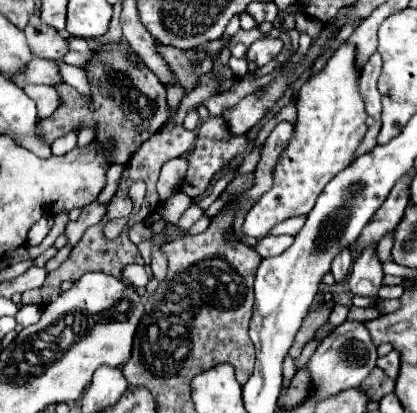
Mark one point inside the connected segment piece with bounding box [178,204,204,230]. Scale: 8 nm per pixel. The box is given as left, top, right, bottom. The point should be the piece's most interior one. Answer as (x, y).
(194, 213)

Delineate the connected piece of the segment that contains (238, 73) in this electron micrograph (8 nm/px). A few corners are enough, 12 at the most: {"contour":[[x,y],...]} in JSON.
{"contour":[[230,58],[228,66],[236,78],[248,74],[244,58]]}

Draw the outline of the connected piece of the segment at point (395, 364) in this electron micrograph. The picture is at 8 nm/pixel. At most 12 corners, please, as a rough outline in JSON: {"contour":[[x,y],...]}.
{"contour":[[398,352],[378,358],[382,368],[392,380],[398,376]]}

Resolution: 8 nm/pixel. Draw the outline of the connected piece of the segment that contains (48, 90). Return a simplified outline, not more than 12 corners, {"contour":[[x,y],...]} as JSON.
{"contour":[[26,86],[40,118],[48,118],[60,104],[52,86]]}

